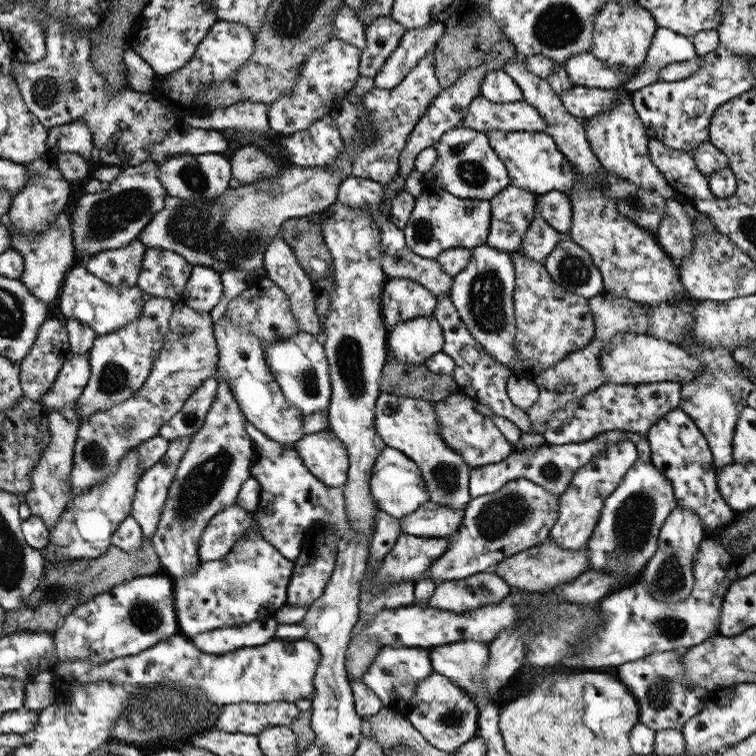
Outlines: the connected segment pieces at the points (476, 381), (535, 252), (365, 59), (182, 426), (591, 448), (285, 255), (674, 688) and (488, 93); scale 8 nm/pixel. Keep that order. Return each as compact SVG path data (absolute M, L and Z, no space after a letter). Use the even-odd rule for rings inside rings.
M449 294L438 297L433 316L441 324L442 334L444 335L444 344L441 351L451 356L451 359L456 362L456 368L454 368L451 376L461 388L460 392L468 395L476 404L486 404L496 415L503 416L513 422L522 433L534 432L527 411L518 408L510 400L506 390L508 377L516 374L517 371L494 360L485 351L485 348L470 334L470 331L462 322Z
M536 198L536 212L534 215L534 220L532 220L532 224L530 224L530 227L528 228L528 233L526 233L526 237L524 238L522 246L519 248L517 252L525 254L526 256L529 256L530 258L533 258L534 260L537 260L538 262L544 264L546 256L552 254L554 248L556 248L556 246L560 244L562 239L567 239L567 238L568 236L560 235L558 231L554 231L554 229L552 229L552 226L549 226L546 223L546 220L542 218L542 215L537 211L537 198Z
M391 15L375 18L366 28L366 46L359 62L359 74L374 78L384 61L396 50L405 28Z
M210 377L189 396L185 406L161 427L160 434L169 441L196 434L204 424L206 413L213 403L216 393L217 380L215 377Z
M613 430L599 434L593 439L581 443L564 444L560 446L546 443L534 453L523 453L518 451L517 448L514 448L514 451L504 460L496 464L473 467L470 471L468 490L473 499L477 496L484 496L484 494L496 492L499 488L502 488L502 484L506 484L506 482L525 478L526 480L531 480L534 484L543 486L546 490L551 492L551 495L558 497L568 488L575 472L585 464L588 464L590 459L600 454L607 447L607 444L614 444L621 440L631 440L637 445L638 442L642 440L642 437L643 435L640 433Z
M276 236L274 240L267 242L263 256L263 265L267 271L267 276L278 286L281 286L284 292L290 297L294 316L297 318L298 324L300 324L302 330L315 337L323 336L322 324L320 324L315 311L316 299L313 294L313 279L306 274L303 267L297 261L290 245L281 239L280 236Z
M681 647L674 651L652 653L641 659L621 664L618 670L614 670L614 672L618 672L622 684L626 684L629 691L636 698L640 710L639 723L647 726L656 733L660 730L668 730L669 728L682 730L684 723L688 719L698 715L698 712L702 712L702 706L704 706L702 700L710 691L699 686L691 686L687 682L683 662L681 662L681 656L684 654L684 651L686 650Z
M502 69L490 71L481 82L481 96L494 103L523 100L522 90Z

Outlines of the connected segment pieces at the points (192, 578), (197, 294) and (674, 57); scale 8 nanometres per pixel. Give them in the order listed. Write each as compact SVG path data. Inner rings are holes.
M256 523L235 542L233 550L223 559L202 560L192 574L173 578L181 634L192 638L204 632L273 617L287 605L292 574L294 562L284 558L262 536L260 525Z
M194 265L188 286L180 300L196 312L211 312L223 296L220 272L204 265Z
M658 27L647 52L648 62L686 61L692 54L690 44L690 38L668 28Z

